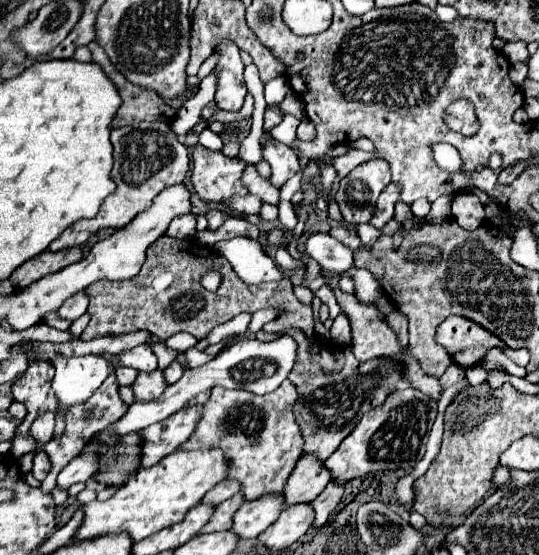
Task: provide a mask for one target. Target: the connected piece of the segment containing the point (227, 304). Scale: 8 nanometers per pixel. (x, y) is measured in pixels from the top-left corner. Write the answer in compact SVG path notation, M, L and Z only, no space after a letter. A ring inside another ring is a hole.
M161 236L149 246L147 260L133 280L101 280L93 286L87 286L85 292L89 296L87 314L91 316L89 326L79 336L85 342L135 330L149 330L159 340L165 340L175 332L189 332L195 338L203 338L213 326L223 324L241 312L253 314L263 308L279 310L279 316L269 324L269 332L283 332L289 326L299 326L307 334L311 345L315 342L311 306L295 298L291 280L267 282L261 286L245 284L221 254L201 246L195 238L177 240ZM213 270L219 272L223 280L215 292L209 292L201 286L201 278Z

